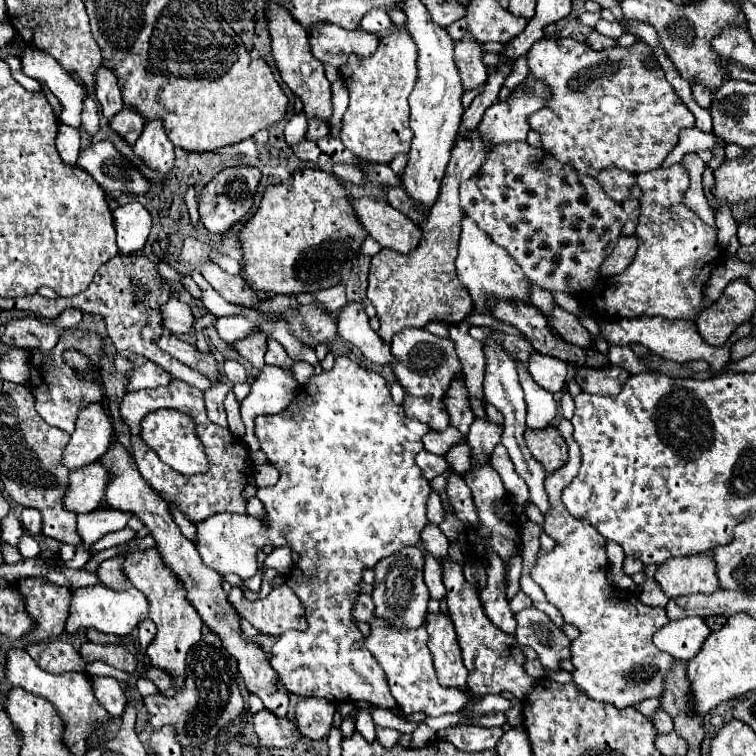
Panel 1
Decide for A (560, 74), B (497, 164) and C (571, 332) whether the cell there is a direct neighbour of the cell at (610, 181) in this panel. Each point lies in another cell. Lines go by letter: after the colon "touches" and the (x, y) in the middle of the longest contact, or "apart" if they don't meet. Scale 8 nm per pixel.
A: touches (619, 167)
B: touches (605, 192)
C: apart

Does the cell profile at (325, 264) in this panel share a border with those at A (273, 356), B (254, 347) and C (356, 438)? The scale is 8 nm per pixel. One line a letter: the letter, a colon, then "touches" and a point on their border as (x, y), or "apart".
A: apart
B: apart
C: apart

